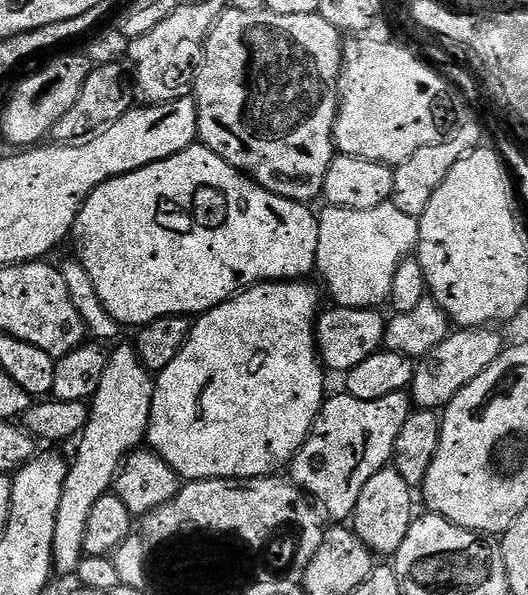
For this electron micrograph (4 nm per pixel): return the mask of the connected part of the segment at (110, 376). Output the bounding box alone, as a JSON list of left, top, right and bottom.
[52,345,156,575]

